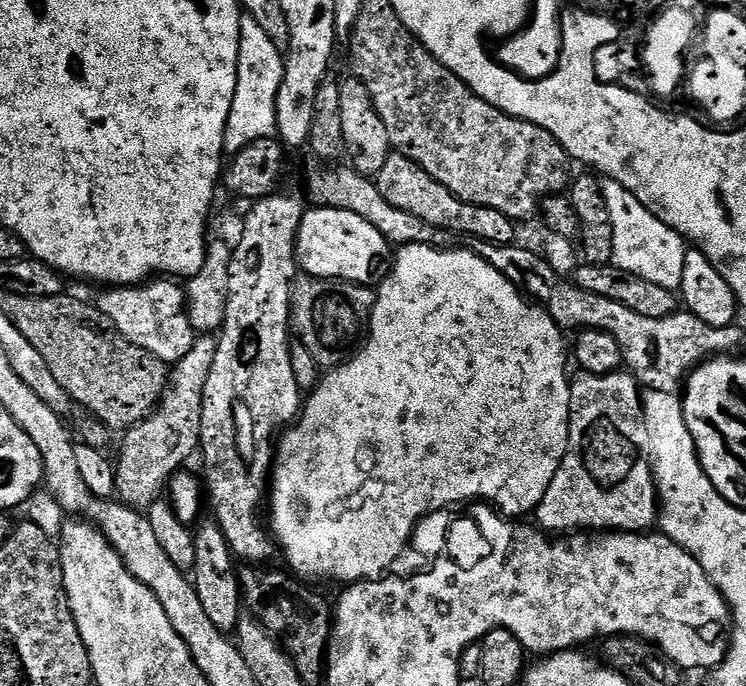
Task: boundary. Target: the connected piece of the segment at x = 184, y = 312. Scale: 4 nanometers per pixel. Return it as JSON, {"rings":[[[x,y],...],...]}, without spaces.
{"rings":[[[156,278],[135,286],[112,286],[98,307],[126,339],[154,354],[169,366],[190,354],[198,339],[197,328],[189,316],[188,294],[183,283],[172,278]]]}

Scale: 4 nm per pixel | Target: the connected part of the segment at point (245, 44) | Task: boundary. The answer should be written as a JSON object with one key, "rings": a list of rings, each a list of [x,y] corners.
{"rings":[[[245,19],[240,36],[240,85],[236,91],[236,102],[228,119],[231,139],[241,140],[247,146],[256,140],[275,137],[276,118],[280,107],[280,92],[284,86],[286,56],[281,45],[272,40],[259,19]]]}

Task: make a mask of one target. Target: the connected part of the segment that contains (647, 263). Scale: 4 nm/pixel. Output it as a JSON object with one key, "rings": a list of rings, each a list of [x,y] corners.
{"rings":[[[609,179],[607,183],[603,185],[604,202],[608,210],[608,220],[612,223],[612,260],[616,267],[630,270],[630,274],[638,274],[646,278],[646,282],[658,282],[658,286],[679,289],[690,249],[685,237],[667,220],[657,215],[631,187],[613,179]]]}

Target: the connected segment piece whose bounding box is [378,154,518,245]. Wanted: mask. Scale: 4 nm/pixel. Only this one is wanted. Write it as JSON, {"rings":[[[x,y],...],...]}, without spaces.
{"rings":[[[403,154],[389,155],[386,166],[378,174],[380,193],[383,194],[398,210],[406,210],[436,228],[445,232],[459,234],[459,232],[473,232],[477,241],[489,244],[515,245],[517,221],[511,220],[502,210],[493,208],[477,208],[475,204],[465,204],[458,199],[450,189],[442,186],[426,169],[415,164]]]}

